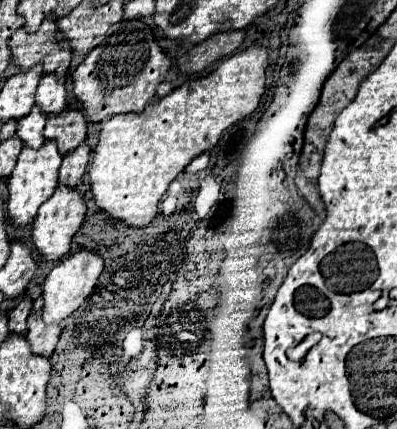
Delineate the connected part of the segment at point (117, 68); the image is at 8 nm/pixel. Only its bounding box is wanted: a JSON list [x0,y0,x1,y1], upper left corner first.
[73,19,171,121]

